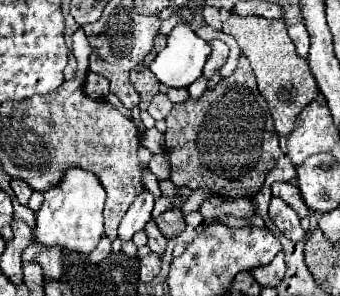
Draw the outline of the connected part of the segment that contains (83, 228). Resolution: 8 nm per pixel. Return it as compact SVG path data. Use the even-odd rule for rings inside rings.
M69 168L61 182L45 192L45 200L35 214L35 240L43 246L61 246L79 254L89 254L103 236L103 202L105 190L97 176L81 168Z

